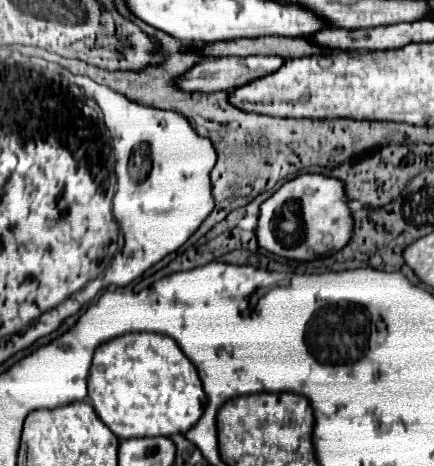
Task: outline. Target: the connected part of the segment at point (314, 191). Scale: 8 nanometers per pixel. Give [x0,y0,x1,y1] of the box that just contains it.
[258,173,354,261]

